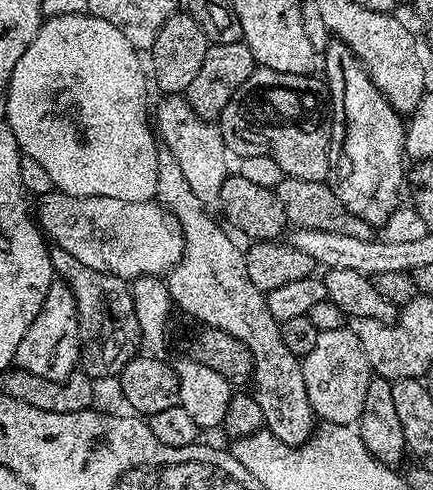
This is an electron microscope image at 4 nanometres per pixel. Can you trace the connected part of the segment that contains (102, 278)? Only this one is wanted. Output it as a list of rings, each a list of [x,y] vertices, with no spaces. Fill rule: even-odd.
[[[50,246],[49,256],[54,272],[58,276],[67,276],[69,288],[77,302],[77,316],[81,326],[81,361],[80,370],[90,379],[100,381],[120,376],[121,370],[138,353],[141,331],[135,315],[133,293],[130,284],[119,276],[95,269],[82,267],[67,252]]]

